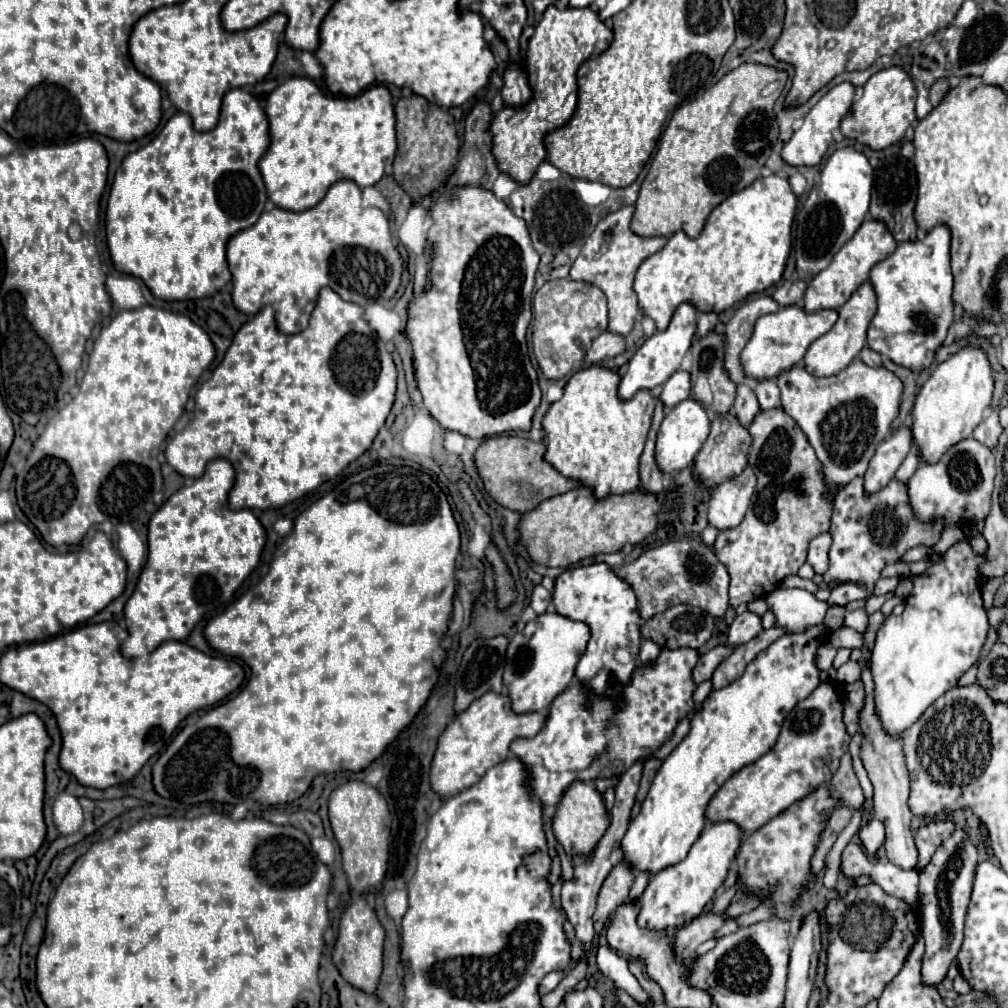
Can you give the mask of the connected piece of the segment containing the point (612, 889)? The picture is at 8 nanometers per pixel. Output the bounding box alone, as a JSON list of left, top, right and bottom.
[593,862,635,932]

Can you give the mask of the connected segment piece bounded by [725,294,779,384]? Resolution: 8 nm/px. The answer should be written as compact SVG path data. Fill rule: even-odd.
M755 296L745 300L733 314L733 318L727 322L725 326L725 336L727 336L727 352L725 352L725 368L731 376L731 380L735 380L735 384L743 384L747 382L743 364L741 364L741 352L747 344L747 340L751 338L755 320L763 314L771 314L777 312L779 304L769 296Z

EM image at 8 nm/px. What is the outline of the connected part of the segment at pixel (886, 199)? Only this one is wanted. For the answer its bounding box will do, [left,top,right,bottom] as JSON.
[869,152,917,242]

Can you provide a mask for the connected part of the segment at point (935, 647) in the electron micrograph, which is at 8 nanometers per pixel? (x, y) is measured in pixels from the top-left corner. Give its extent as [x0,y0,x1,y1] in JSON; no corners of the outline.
[871,540,989,736]

